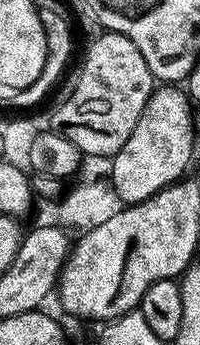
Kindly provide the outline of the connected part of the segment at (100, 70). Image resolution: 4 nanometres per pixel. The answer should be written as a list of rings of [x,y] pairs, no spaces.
[[[99,32],[99,37],[86,49],[86,58],[82,61],[82,74],[74,85],[74,90],[66,97],[66,102],[51,115],[53,132],[64,135],[71,143],[76,143],[87,158],[113,158],[114,154],[128,143],[128,135],[132,135],[132,127],[140,120],[140,111],[144,111],[144,103],[154,94],[156,78],[148,71],[148,63],[144,63],[144,55],[136,51],[136,43],[119,33]]]

